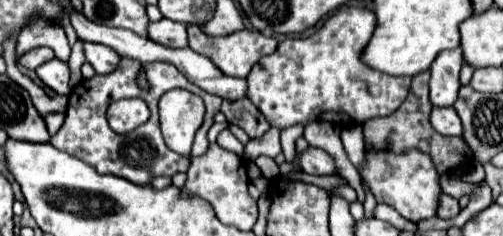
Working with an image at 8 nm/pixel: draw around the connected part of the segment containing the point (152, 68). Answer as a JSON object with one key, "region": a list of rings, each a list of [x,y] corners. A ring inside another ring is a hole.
{"region":[[[120,59],[116,71],[108,73],[108,75],[94,75],[92,79],[82,79],[70,93],[70,101],[68,101],[68,109],[66,109],[66,121],[60,127],[60,131],[50,139],[50,143],[60,149],[60,151],[68,151],[70,155],[82,159],[84,163],[92,165],[98,173],[112,173],[116,177],[124,177],[132,183],[144,185],[150,183],[154,177],[158,175],[174,175],[176,171],[188,171],[188,157],[182,157],[178,153],[174,153],[172,149],[166,147],[162,135],[160,135],[160,123],[158,123],[158,99],[162,93],[180,87],[180,89],[188,89],[196,95],[200,95],[206,103],[206,117],[202,127],[196,133],[196,141],[192,145],[192,155],[202,155],[208,149],[208,141],[206,141],[206,131],[210,129],[210,125],[214,123],[214,115],[220,111],[220,103],[222,99],[218,95],[210,95],[206,91],[200,91],[200,87],[196,87],[194,83],[188,83],[188,79],[184,79],[184,75],[180,75],[180,71],[176,71],[176,67],[172,67],[170,63],[136,63],[136,59]],[[144,69],[148,83],[150,83],[150,91],[144,93],[138,83],[136,83],[136,75],[138,71]],[[138,97],[142,99],[148,109],[150,109],[150,119],[136,127],[132,133],[128,135],[118,135],[108,127],[106,121],[106,109],[112,105],[112,101],[120,101],[120,99],[132,99]]]}

